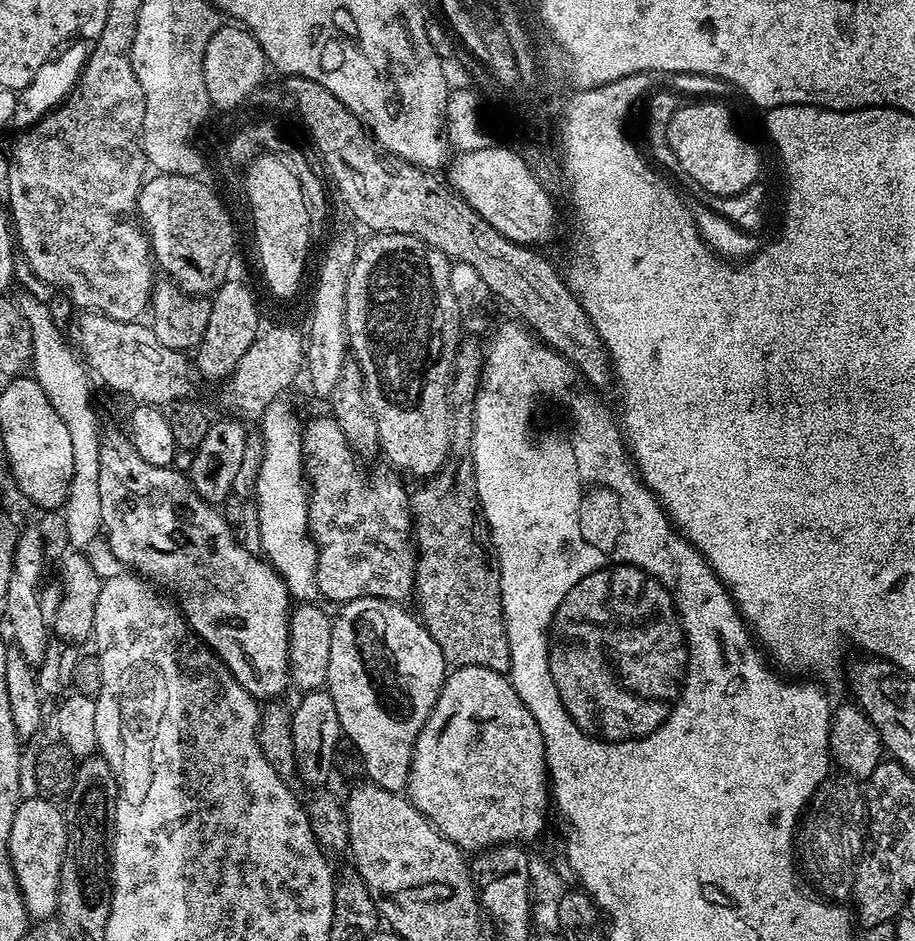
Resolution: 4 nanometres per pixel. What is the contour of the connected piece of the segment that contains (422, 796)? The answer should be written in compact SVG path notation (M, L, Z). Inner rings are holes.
M466 666L447 673L438 702L416 739L406 796L465 854L532 840L543 830L544 815L548 808L550 812L550 781L542 730L538 730L534 714L530 714L505 673L482 666Z

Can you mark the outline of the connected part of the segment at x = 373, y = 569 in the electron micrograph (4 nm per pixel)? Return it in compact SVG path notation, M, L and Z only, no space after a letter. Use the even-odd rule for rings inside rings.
M336 420L307 421L302 439L310 481L308 531L316 543L316 581L321 597L333 600L336 606L363 596L393 602L409 599L416 586L416 554L405 481L391 471L376 472L368 478Z

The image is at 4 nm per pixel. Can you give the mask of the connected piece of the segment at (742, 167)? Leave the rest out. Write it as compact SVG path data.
M706 102L710 104L688 104L680 106L668 125L668 144L673 157L688 175L690 180L698 182L698 186L709 196L733 196L745 192L761 179L760 156L740 137L738 129L732 125L732 116L723 108L723 103Z

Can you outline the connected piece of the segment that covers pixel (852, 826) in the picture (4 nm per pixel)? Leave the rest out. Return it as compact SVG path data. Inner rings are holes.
M840 774L840 777L829 778L820 783L816 793L803 813L803 823L798 828L798 860L802 865L802 872L816 883L815 891L821 897L832 902L844 902L852 896L852 886L856 883L856 865L862 859L866 848L866 836L863 831L856 829L856 824L863 825L866 820L866 796L860 793L860 788L855 779Z

